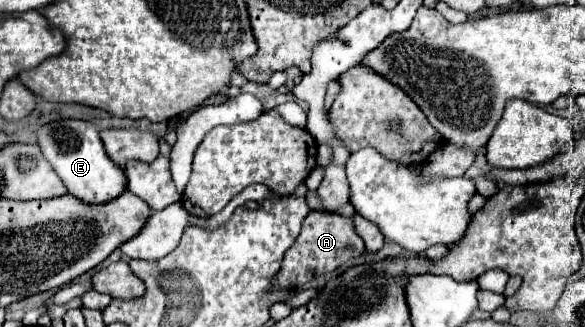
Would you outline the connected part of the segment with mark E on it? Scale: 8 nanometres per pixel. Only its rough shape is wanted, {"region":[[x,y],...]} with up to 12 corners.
{"region":[[83,119],[37,129],[67,191],[105,203],[127,189],[99,129]]}

